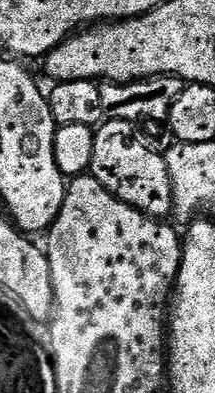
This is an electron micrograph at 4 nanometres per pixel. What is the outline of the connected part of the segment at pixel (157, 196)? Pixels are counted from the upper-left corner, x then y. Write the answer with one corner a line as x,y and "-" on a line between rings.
109,118
94,129
95,152
91,155
88,173
93,175
111,196
131,204
148,218
165,220
174,213
173,185
167,172
164,153
152,150
141,142
133,142
134,127
118,118

